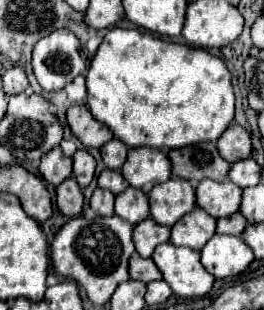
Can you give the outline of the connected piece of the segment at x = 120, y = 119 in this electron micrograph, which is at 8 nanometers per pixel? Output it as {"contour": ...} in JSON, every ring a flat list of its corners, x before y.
{"contour":[[114,28,104,36,88,68,86,86,92,116,106,124,114,136,126,142,130,148,149,146,158,150,172,150,206,140,214,142,224,134,234,118,236,98,232,90,232,74,220,58,202,48,156,38,136,28]]}

